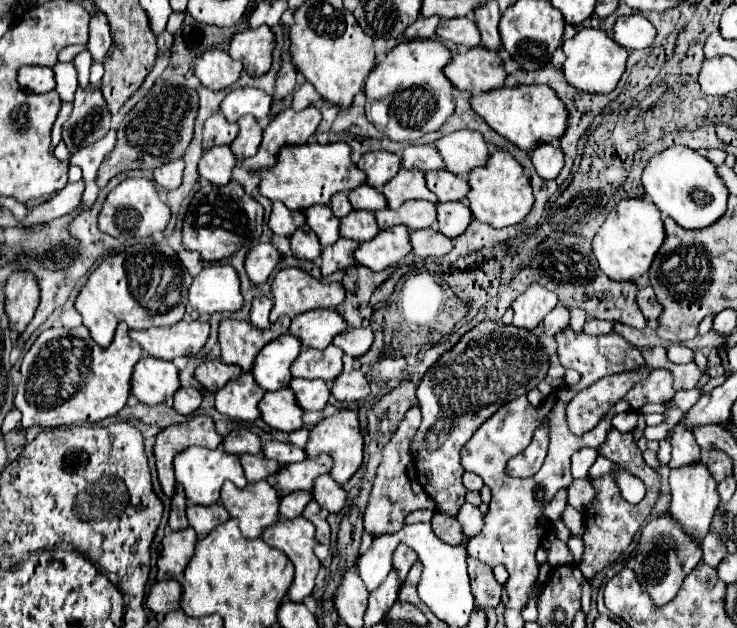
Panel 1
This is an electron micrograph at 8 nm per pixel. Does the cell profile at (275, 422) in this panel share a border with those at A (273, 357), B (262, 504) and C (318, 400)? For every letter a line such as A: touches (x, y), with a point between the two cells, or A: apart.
A: touches (277, 389)
B: apart
C: touches (295, 399)

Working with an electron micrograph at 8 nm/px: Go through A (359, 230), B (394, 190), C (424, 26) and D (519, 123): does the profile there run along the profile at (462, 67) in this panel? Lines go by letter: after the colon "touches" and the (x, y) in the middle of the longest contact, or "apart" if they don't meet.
A: apart
B: apart
C: apart
D: touches (488, 90)

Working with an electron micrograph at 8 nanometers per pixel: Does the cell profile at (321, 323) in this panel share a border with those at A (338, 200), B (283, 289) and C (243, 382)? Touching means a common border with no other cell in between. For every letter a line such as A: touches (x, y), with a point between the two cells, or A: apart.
A: apart
B: touches (313, 309)
C: apart

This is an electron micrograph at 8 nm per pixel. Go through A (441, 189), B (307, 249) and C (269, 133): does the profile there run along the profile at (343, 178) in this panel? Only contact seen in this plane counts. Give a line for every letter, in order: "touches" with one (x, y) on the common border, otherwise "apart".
A: apart
B: apart
C: touches (277, 153)

